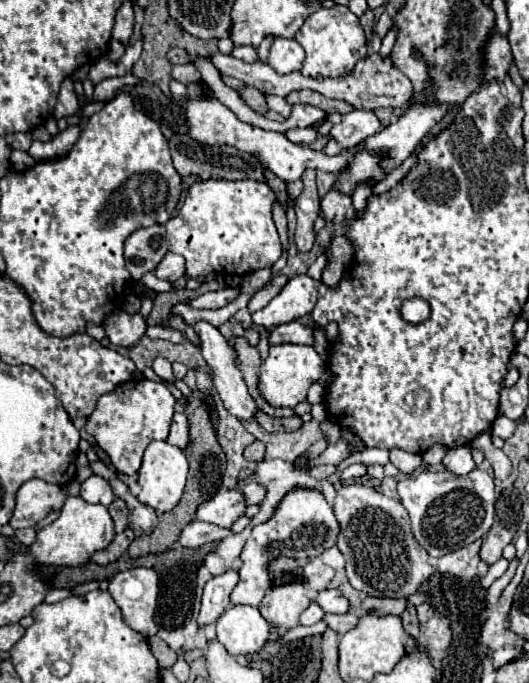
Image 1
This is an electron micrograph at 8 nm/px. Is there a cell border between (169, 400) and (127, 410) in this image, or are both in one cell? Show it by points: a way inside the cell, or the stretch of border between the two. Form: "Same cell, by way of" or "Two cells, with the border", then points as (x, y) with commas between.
Same cell, by way of (157, 410)

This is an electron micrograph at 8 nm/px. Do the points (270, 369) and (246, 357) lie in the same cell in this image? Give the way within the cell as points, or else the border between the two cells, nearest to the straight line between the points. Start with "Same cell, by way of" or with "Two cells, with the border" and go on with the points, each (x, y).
Two cells, with the border (262, 361), (259, 390), (263, 398), (271, 406), (288, 406), (293, 409)

